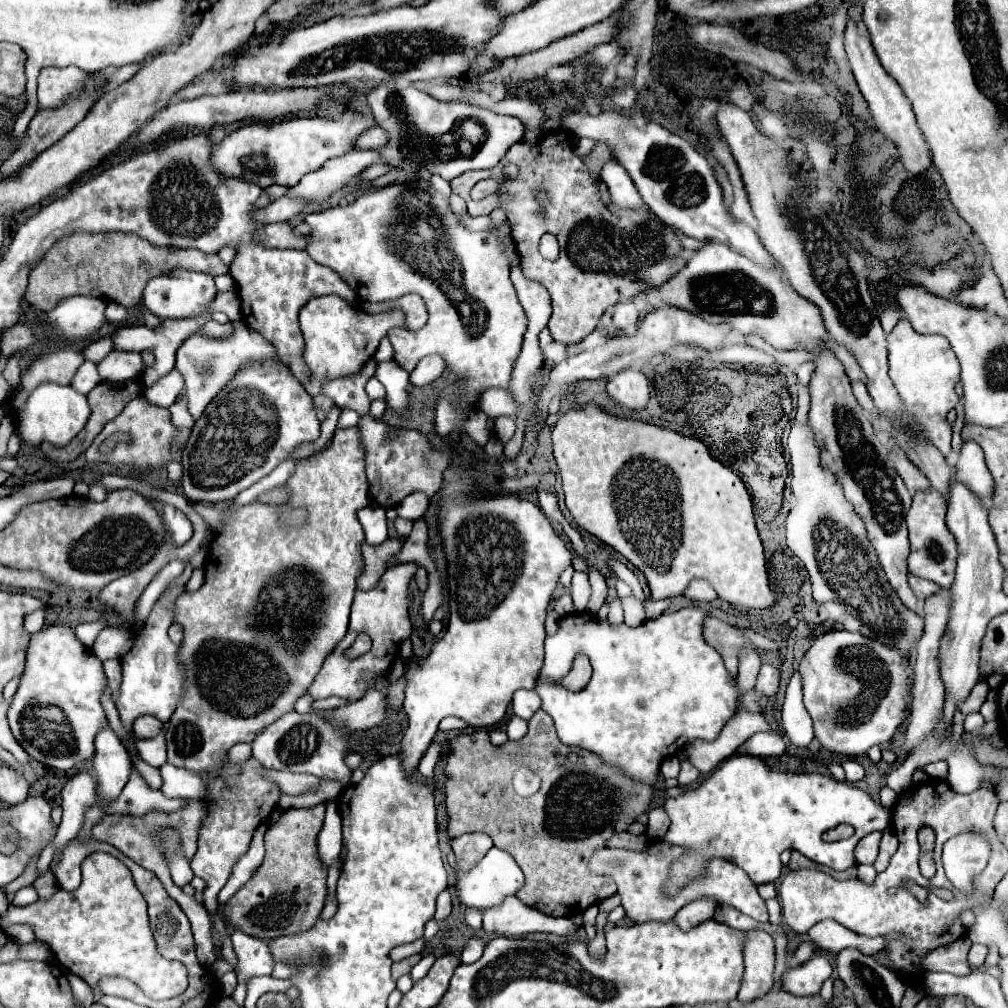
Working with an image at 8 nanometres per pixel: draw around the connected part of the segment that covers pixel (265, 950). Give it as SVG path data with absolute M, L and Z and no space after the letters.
M233 931L231 933L231 941L239 959L239 985L233 991L233 999L239 1007L243 1007L245 1001L245 981L257 975L271 975L273 969L273 957L269 955L269 947L265 947L265 943L261 939L255 939L251 935L245 935L243 931Z

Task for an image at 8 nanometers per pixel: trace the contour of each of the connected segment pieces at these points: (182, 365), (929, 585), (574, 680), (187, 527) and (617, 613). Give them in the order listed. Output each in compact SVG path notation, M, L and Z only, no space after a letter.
M235 321L235 335L231 335L229 339L207 339L199 333L191 335L183 343L183 347L179 347L177 365L175 365L175 369L185 377L185 395L189 401L191 417L199 419L207 403L211 403L211 399L221 391L221 387L225 387L225 383L233 379L233 375L241 369L241 363L253 361L253 359L277 359L279 361L273 345L269 345L269 341L265 341L257 331L253 331L243 321Z
M909 575L909 587L913 589L913 593L915 593L915 597L919 601L925 601L927 597L931 597L931 595L935 595L935 593L941 591L941 587L937 583L927 581L927 579L917 579L913 575Z
M577 655L573 661L573 669L569 671L569 675L561 683L571 691L581 691L589 679L591 679L589 659L585 655Z
M165 505L165 507L163 507L163 521L165 521L165 525L167 525L169 533L171 533L171 539L173 539L173 543L175 543L177 547L185 545L185 543L191 539L191 535L193 535L193 525L191 525L191 521L189 521L181 511L177 511L175 507L171 507L171 505Z
M615 599L615 601L609 603L609 615L607 615L607 619L611 623L615 623L615 625L619 625L623 621L623 607L621 607L619 599Z

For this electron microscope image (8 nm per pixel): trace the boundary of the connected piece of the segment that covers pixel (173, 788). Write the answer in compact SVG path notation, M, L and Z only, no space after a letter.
M165 763L161 767L161 793L171 799L203 799L209 783L207 773L195 773L181 767L175 767L171 763Z

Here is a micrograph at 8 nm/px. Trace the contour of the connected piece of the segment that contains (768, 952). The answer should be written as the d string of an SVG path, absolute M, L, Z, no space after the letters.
M749 929L747 941L743 945L745 975L743 985L737 995L741 1003L751 1003L763 997L773 985L775 967L775 941L763 929Z

